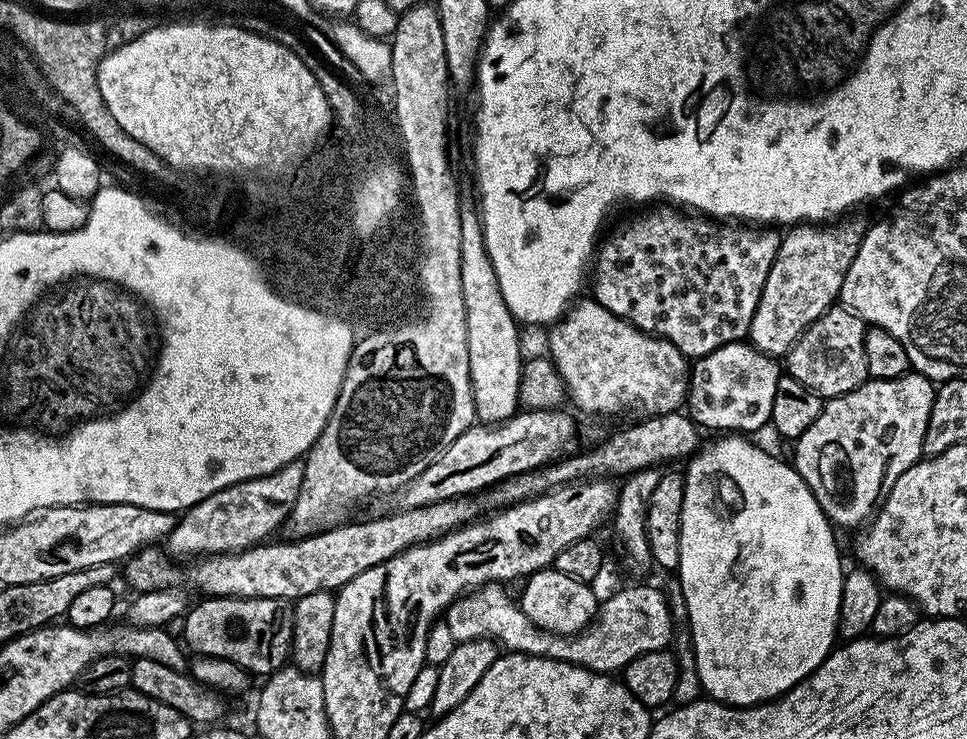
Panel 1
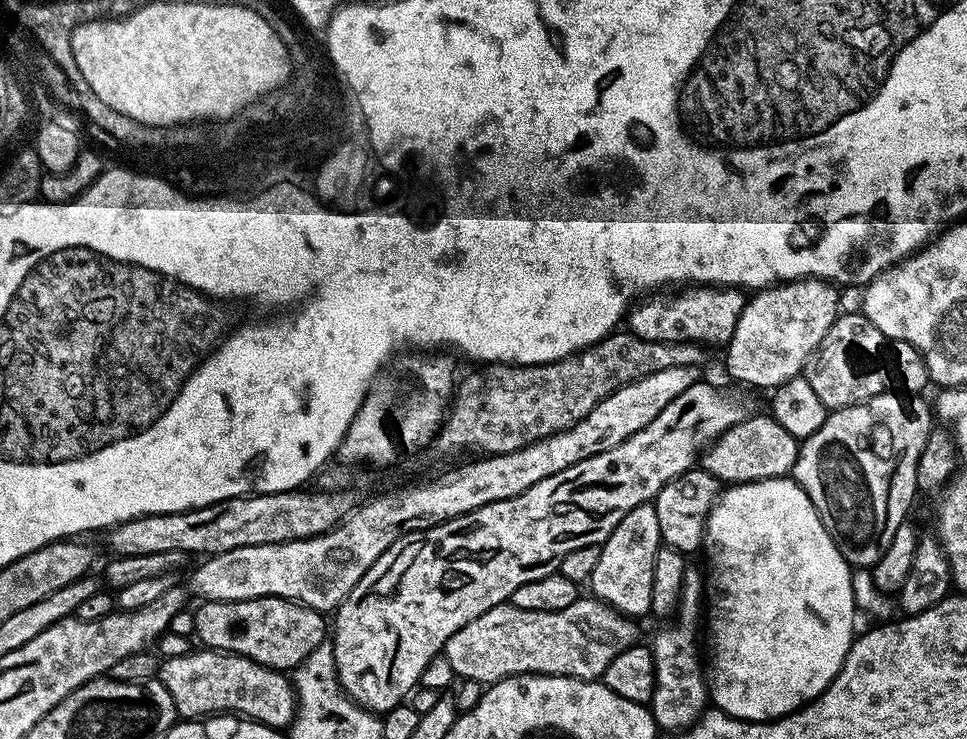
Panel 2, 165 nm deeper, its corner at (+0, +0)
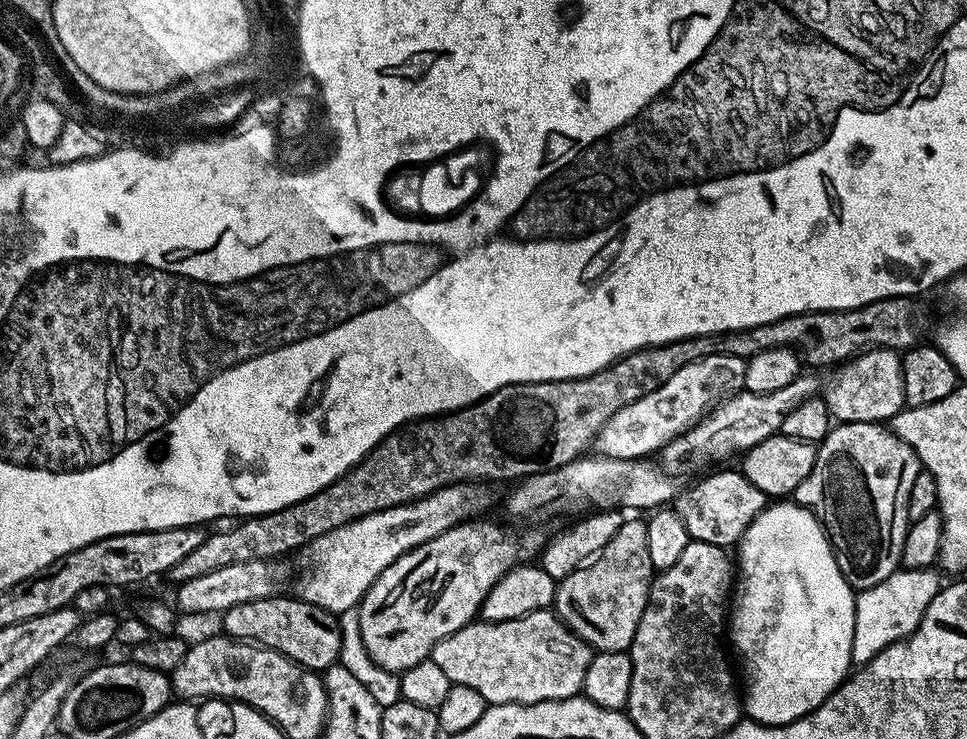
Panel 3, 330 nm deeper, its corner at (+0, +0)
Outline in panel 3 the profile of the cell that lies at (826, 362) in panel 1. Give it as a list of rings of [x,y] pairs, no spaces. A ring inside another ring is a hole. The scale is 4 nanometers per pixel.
[[[870,348],[861,351],[851,360],[839,365],[832,385],[823,393],[823,400],[828,403],[828,413],[833,421],[853,424],[866,422],[879,424],[890,422],[906,407],[902,390],[901,353],[890,348]]]

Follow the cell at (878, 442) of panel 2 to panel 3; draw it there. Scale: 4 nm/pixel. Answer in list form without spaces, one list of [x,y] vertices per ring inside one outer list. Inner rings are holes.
[[[837,423],[820,441],[816,450],[814,470],[800,483],[794,493],[795,503],[810,509],[824,525],[838,566],[853,590],[878,586],[900,567],[900,555],[908,533],[908,499],[914,478],[922,471],[919,458],[905,440],[892,433],[883,423]]]

